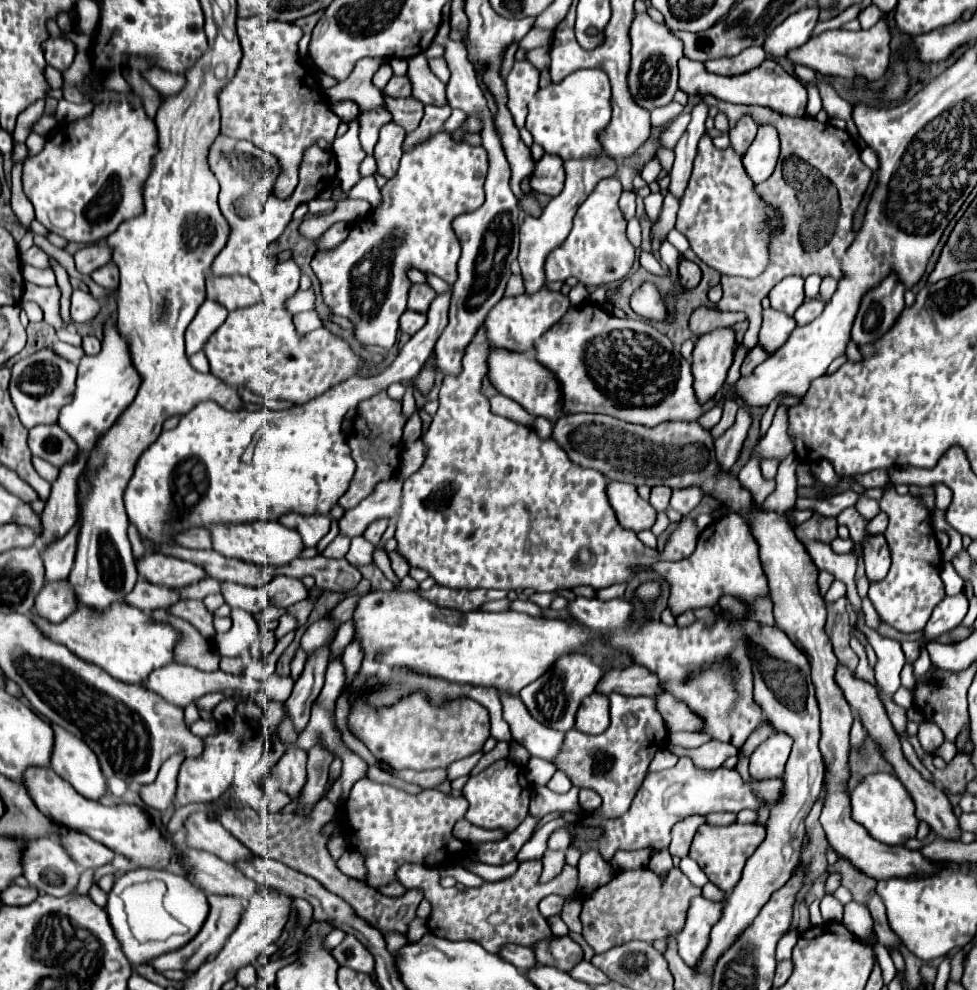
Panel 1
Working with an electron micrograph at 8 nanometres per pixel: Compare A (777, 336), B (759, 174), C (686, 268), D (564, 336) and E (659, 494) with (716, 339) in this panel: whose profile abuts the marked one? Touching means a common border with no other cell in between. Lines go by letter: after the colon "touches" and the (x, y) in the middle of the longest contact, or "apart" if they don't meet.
A: apart
B: apart
C: apart
D: touches (693, 387)
E: apart

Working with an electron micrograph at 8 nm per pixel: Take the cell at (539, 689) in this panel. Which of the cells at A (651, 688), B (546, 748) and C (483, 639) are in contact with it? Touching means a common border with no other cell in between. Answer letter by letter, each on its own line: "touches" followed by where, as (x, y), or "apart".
A: touches (597, 682)
B: touches (538, 720)
C: touches (547, 670)

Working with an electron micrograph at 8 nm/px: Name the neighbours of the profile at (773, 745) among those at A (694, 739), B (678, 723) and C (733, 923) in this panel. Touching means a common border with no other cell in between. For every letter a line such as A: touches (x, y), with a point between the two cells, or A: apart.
A: apart
B: apart
C: touches (790, 748)

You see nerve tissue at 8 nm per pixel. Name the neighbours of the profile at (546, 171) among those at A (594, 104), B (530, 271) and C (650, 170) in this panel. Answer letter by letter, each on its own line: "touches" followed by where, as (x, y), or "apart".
A: touches (555, 154)
B: touches (564, 180)
C: apart

